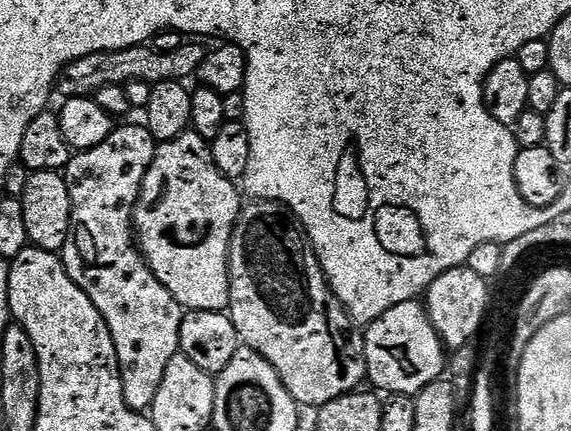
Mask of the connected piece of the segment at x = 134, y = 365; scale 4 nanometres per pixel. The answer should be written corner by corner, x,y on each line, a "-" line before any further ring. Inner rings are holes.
122,123
115,127
112,135
108,135
108,139
100,143
100,147
83,149
71,156
64,176
68,183
70,202
74,206
70,216
70,234
60,256
70,278
82,288
88,299
92,299
104,323
108,323
108,331
116,347
116,359
120,363
124,399
128,407
132,407
138,413
146,413
156,399
156,391
160,391
164,370
180,352
178,344
184,310
178,300
170,294
168,287
164,287
164,283
156,279
136,244
134,205
138,202
144,175
154,158
156,142
145,124
126,124
130,123

